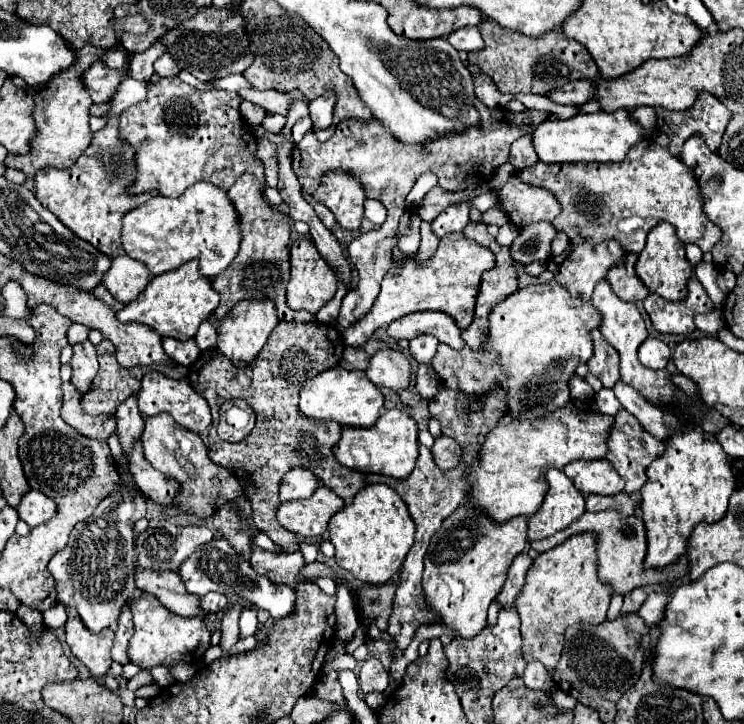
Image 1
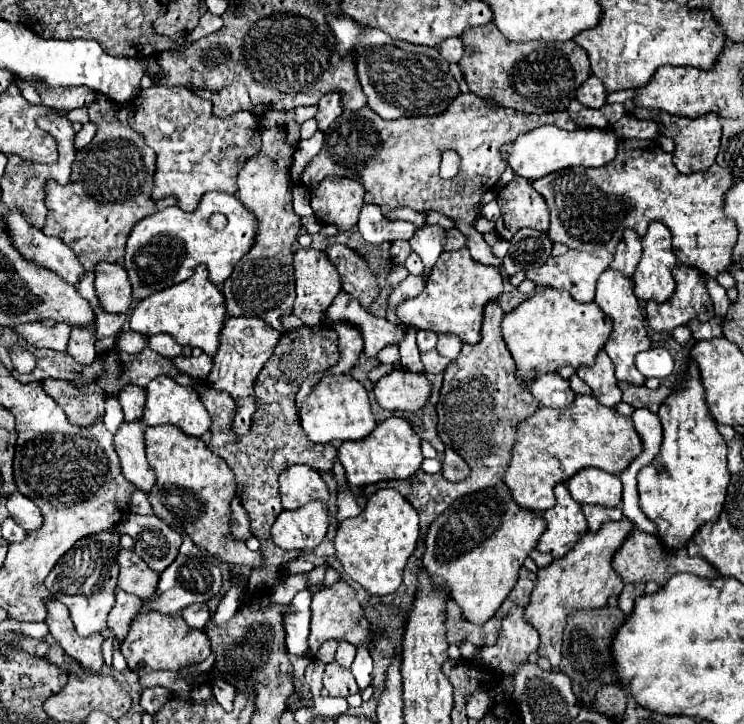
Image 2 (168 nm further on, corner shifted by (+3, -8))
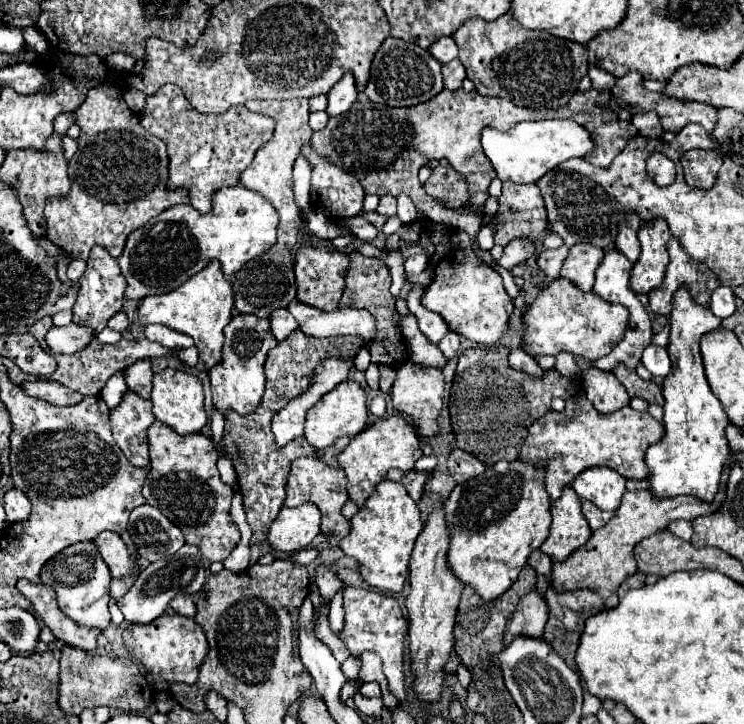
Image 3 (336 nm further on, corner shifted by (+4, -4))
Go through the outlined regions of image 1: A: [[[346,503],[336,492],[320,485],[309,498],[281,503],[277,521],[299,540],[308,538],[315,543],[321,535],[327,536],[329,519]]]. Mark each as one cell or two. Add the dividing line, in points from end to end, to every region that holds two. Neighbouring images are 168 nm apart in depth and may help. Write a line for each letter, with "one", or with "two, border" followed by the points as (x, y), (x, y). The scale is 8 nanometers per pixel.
A: one

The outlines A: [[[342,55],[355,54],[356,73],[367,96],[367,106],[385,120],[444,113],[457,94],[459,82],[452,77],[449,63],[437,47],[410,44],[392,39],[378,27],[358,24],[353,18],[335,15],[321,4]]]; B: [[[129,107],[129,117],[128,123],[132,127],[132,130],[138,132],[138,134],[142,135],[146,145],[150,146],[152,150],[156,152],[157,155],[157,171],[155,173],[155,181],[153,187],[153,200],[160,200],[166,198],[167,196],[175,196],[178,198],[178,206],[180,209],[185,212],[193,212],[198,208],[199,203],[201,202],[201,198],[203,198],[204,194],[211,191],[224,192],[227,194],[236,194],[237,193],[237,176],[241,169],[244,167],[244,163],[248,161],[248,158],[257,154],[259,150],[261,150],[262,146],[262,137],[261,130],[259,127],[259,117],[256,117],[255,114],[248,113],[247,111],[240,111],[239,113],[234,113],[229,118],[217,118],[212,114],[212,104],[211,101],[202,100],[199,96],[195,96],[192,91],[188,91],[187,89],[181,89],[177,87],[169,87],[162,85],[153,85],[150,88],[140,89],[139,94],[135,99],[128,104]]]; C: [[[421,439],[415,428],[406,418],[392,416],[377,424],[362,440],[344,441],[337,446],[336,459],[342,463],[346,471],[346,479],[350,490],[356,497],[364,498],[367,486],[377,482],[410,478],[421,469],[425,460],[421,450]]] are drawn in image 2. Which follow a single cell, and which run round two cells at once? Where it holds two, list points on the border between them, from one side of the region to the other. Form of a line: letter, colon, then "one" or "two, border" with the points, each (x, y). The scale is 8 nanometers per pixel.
A: one
B: one
C: one

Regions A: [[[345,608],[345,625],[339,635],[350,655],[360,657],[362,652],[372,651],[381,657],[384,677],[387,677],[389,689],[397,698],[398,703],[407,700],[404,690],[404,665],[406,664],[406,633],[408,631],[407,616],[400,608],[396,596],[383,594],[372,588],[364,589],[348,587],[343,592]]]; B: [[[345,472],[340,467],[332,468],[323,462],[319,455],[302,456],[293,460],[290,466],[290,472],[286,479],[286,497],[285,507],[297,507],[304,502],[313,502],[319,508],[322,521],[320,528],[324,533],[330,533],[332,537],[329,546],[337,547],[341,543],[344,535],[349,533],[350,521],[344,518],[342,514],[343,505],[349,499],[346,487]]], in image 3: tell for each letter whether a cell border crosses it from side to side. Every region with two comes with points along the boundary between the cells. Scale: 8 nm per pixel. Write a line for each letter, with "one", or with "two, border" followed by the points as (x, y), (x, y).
A: one
B: one

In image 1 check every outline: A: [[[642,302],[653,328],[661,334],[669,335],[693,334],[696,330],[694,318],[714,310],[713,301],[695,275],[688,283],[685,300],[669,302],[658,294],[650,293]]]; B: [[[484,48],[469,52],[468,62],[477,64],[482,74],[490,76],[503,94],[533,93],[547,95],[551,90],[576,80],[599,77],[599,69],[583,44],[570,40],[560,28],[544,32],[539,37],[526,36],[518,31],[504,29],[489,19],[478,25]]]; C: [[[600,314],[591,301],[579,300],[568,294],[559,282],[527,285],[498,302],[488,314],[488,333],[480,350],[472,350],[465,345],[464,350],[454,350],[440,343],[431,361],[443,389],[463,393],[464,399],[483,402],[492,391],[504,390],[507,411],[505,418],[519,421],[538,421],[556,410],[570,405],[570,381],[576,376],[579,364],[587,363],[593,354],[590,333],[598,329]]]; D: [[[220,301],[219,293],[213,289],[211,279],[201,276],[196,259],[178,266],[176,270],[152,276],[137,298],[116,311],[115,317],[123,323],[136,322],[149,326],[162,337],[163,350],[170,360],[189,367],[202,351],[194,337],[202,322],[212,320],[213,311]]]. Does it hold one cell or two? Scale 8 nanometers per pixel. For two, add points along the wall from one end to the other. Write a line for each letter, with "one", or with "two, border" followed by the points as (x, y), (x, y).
A: one
B: one
C: one
D: two, border (162, 337), (169, 336), (181, 340), (193, 338)

